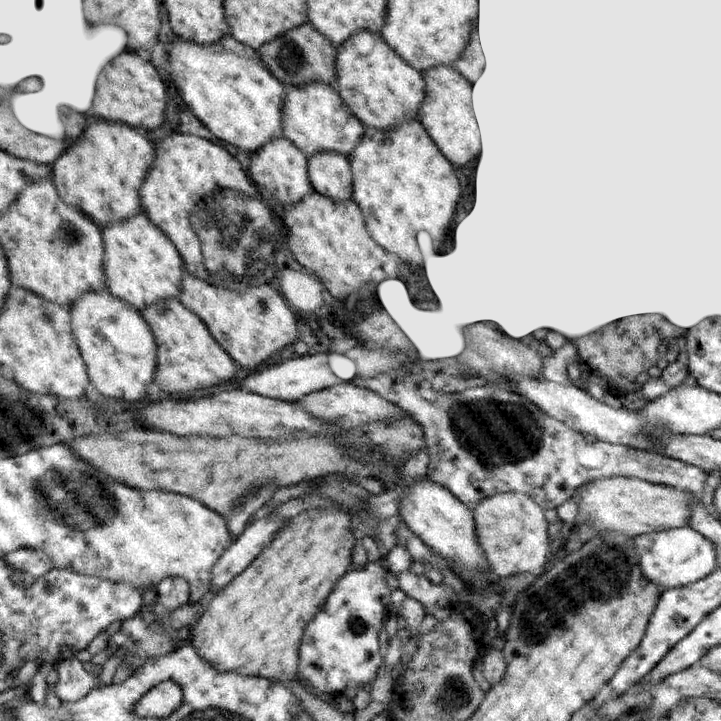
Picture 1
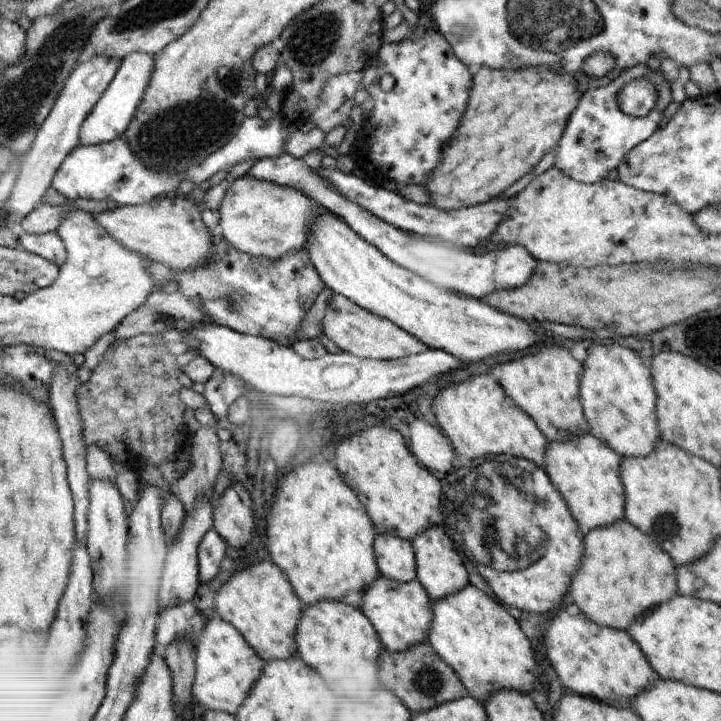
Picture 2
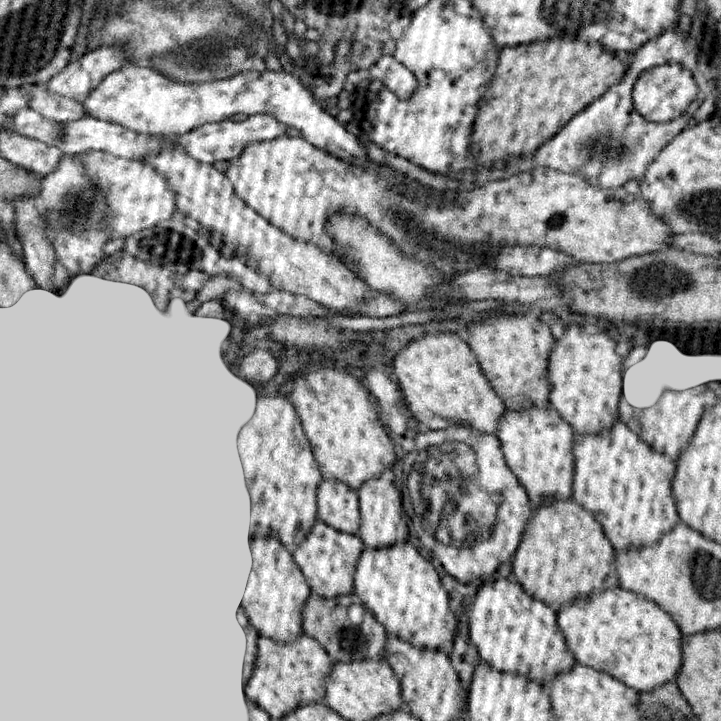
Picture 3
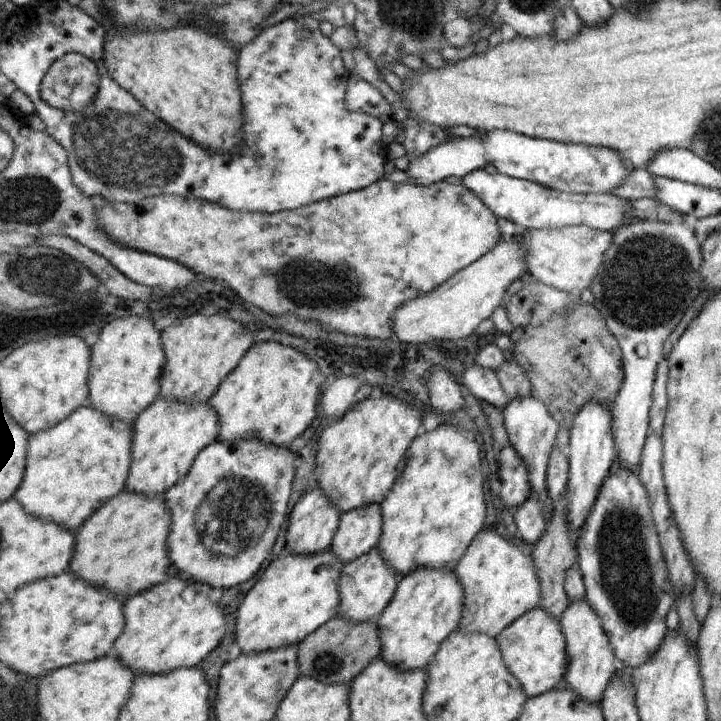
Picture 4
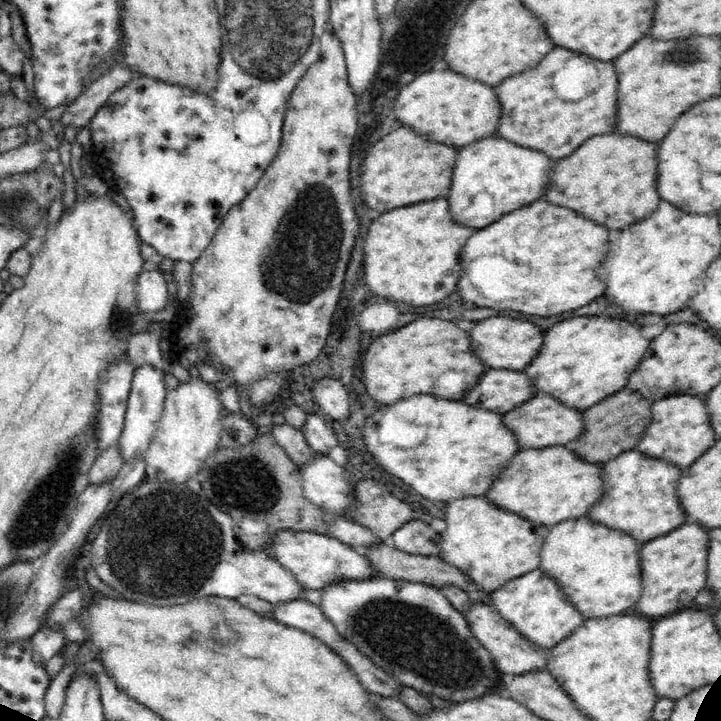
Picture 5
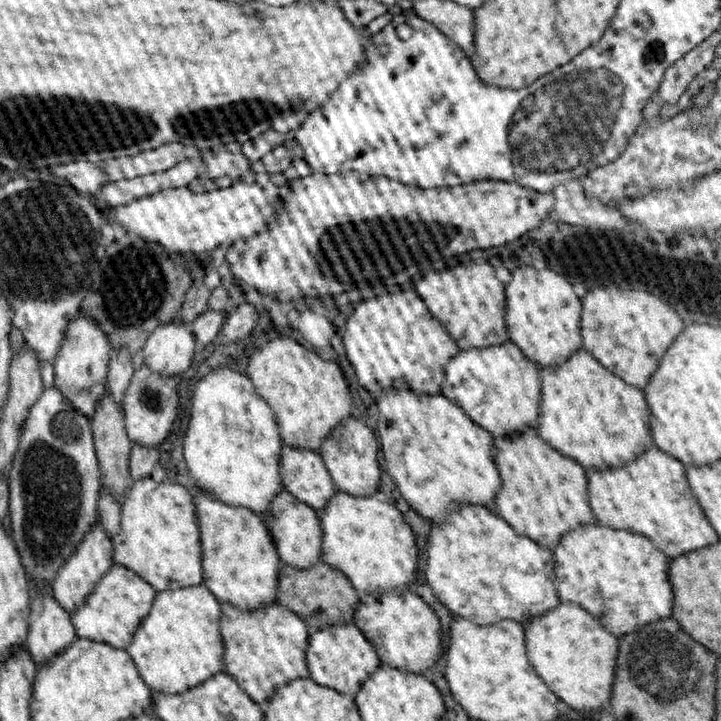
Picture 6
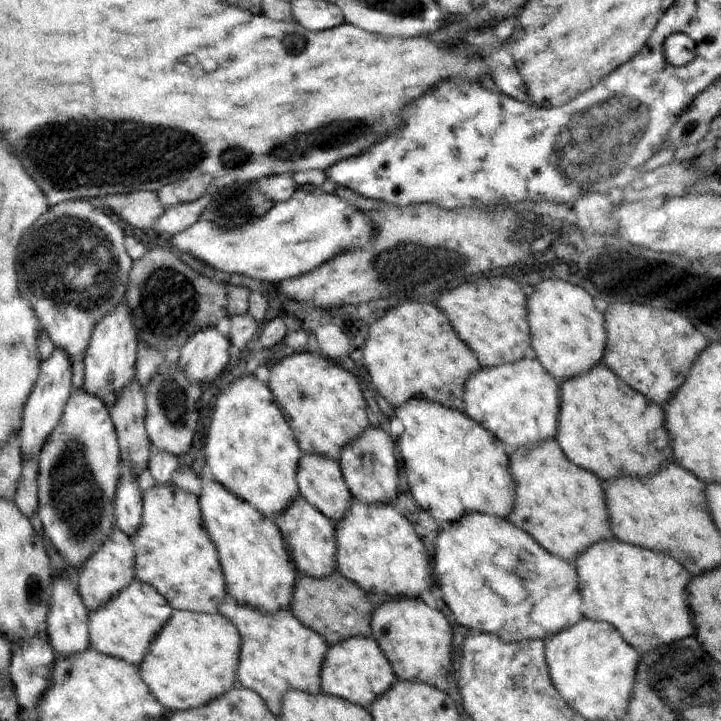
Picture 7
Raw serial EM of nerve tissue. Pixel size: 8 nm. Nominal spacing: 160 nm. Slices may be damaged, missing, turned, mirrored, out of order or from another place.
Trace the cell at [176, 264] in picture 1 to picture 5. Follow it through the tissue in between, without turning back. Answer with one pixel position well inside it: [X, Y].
[492, 176]

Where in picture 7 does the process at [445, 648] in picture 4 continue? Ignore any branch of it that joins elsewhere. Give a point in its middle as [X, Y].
[194, 660]

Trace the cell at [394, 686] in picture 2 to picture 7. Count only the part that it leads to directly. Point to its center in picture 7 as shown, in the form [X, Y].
[321, 604]

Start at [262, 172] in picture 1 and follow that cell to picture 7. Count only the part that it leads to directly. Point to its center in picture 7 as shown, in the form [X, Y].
[382, 484]

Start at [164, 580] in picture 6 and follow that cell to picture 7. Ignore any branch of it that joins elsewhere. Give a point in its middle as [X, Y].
[174, 554]

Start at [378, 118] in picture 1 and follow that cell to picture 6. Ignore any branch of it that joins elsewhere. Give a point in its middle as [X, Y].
[241, 567]

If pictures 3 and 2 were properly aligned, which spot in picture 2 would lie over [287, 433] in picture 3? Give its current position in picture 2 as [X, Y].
[317, 478]

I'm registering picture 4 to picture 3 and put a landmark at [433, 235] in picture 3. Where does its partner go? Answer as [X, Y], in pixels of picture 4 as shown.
[286, 262]

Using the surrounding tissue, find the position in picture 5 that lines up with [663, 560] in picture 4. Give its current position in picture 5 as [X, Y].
[418, 674]

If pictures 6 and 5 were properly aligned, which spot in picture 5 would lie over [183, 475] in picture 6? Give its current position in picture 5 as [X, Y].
[428, 506]

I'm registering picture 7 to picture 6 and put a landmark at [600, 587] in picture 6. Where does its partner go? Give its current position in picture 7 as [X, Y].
[630, 613]

